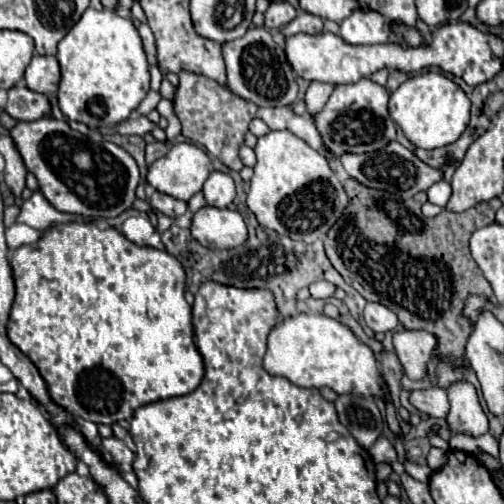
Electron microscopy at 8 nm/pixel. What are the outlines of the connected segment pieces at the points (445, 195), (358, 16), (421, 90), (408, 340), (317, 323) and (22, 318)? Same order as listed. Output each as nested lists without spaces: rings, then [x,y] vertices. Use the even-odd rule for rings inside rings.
[[[438,181],[428,189],[428,201],[434,205],[440,205],[440,207],[444,207],[448,203],[450,195],[452,195],[452,187],[446,181]]]
[[[354,11],[340,23],[340,37],[348,45],[388,43],[390,27],[384,15],[376,11]]]
[[[430,71],[406,79],[394,93],[390,93],[388,109],[406,139],[420,149],[436,149],[454,143],[470,121],[470,99],[466,93],[446,75]]]
[[[398,327],[394,331],[394,349],[402,367],[410,379],[422,379],[426,375],[426,361],[432,355],[436,345],[436,337],[426,331],[414,331],[406,327]]]
[[[298,313],[278,321],[268,335],[264,369],[274,377],[286,377],[298,387],[330,387],[338,395],[358,393],[364,397],[384,397],[382,377],[372,349],[360,343],[340,321],[322,313]]]
[[[64,223],[64,225],[56,225],[44,231],[36,243],[18,247],[10,259],[10,267],[12,267],[16,297],[14,297],[10,319],[8,319],[8,339],[38,367],[42,379],[46,381],[50,399],[58,407],[68,411],[70,415],[82,417],[94,423],[114,425],[122,419],[130,421],[132,413],[142,405],[170,399],[170,397],[188,395],[200,385],[200,379],[204,375],[204,365],[192,339],[192,311],[184,299],[186,273],[174,255],[160,249],[152,249],[152,247],[138,247],[112,227],[102,231],[94,223]]]

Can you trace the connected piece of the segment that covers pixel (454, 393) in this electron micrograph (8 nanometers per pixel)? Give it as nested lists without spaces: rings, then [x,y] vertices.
[[[460,381],[450,385],[448,399],[450,411],[446,415],[446,423],[450,431],[464,433],[470,437],[478,437],[488,431],[488,417],[484,415],[476,389],[470,383]]]

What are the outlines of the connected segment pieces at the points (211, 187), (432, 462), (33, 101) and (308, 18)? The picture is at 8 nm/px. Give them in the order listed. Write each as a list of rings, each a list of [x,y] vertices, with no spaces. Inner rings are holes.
[[[212,171],[202,189],[206,203],[212,207],[228,207],[236,197],[236,187],[230,175],[222,171]]]
[[[436,447],[431,448],[427,457],[427,464],[433,471],[446,465],[446,461],[448,461],[448,451]]]
[[[16,85],[8,91],[8,103],[4,111],[18,121],[36,121],[48,115],[50,103],[46,95],[34,93],[24,85]]]
[[[300,13],[292,23],[286,25],[284,29],[284,37],[296,35],[296,33],[308,33],[308,35],[316,35],[324,31],[324,21],[316,15],[310,13]]]

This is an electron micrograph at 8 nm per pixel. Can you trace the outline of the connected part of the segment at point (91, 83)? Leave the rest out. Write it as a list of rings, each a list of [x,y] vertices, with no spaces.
[[[88,7],[80,23],[58,43],[56,59],[62,69],[58,107],[70,121],[80,121],[90,129],[112,127],[126,121],[150,91],[150,73],[142,39],[132,21],[114,11],[96,11]]]

